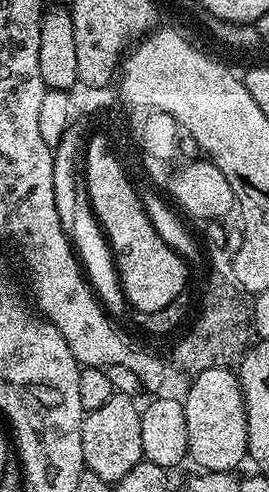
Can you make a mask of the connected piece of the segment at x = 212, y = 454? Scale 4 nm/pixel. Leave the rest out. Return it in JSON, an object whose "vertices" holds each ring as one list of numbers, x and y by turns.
{"vertices":[[229,367,204,370,195,375,190,382,190,389,186,400,182,401,184,410,184,426,188,426,188,456,195,460,197,466,204,472,234,472,247,459,248,446,248,418,242,397,242,388,238,384,237,375]]}

